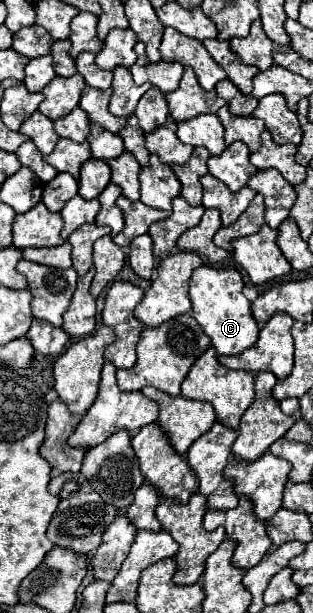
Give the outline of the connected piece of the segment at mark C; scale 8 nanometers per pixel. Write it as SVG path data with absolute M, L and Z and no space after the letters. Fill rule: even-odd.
M207 265L195 269L189 281L189 297L193 301L195 321L219 355L239 355L255 345L259 327L251 317L251 303L243 295L243 277L237 269L213 269Z

